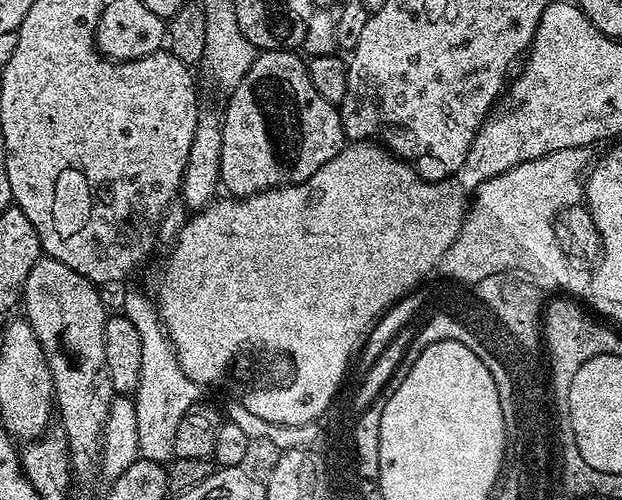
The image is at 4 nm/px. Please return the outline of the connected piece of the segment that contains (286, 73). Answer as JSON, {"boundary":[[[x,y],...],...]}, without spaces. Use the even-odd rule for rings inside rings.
{"boundary":[[[290,49],[261,52],[229,97],[232,98],[228,101],[228,110],[222,113],[220,185],[237,199],[310,179],[318,167],[330,163],[346,144],[339,108],[315,90],[305,58],[299,52]]]}

